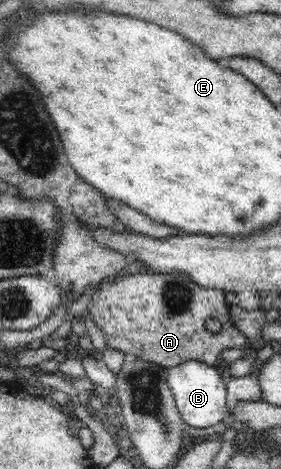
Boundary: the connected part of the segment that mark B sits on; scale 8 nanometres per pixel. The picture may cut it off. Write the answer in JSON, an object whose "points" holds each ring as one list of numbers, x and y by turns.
{"points":[[188,360,169,368,167,374,167,386,172,390,172,396,185,425,205,429,222,422,228,412,227,386,216,368,196,360]]}

